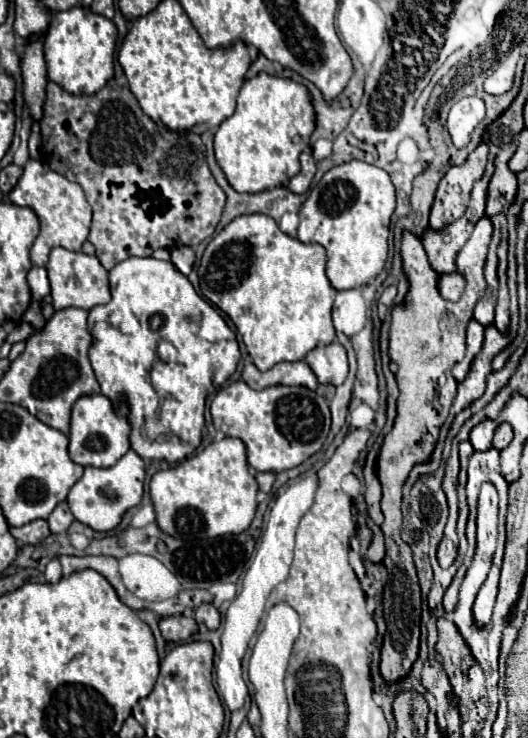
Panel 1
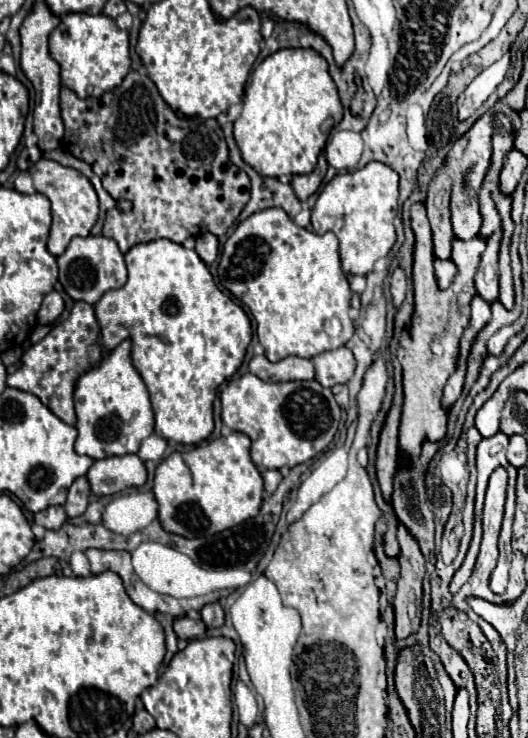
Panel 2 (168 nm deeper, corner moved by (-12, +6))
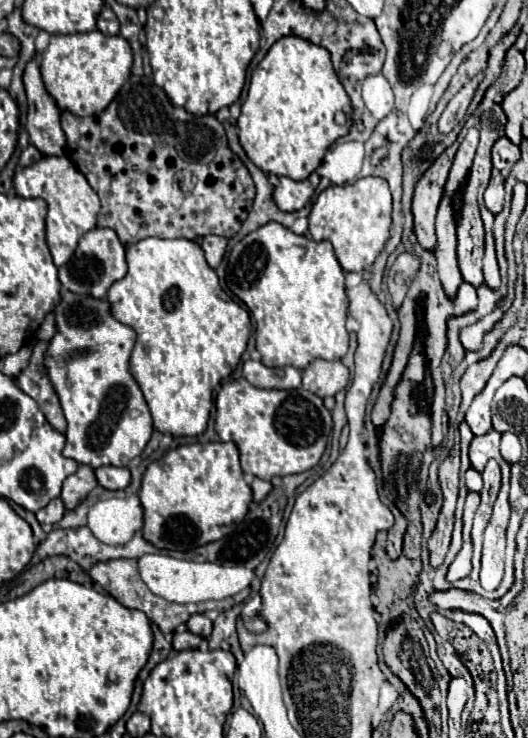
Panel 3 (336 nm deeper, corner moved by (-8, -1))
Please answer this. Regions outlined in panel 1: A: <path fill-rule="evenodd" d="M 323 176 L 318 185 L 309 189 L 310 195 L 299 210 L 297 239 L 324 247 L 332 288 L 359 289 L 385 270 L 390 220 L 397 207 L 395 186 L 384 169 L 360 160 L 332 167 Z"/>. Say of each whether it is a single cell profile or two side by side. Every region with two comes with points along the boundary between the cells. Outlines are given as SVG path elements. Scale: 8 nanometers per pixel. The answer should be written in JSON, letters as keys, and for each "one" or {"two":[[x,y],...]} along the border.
{"A":"one"}

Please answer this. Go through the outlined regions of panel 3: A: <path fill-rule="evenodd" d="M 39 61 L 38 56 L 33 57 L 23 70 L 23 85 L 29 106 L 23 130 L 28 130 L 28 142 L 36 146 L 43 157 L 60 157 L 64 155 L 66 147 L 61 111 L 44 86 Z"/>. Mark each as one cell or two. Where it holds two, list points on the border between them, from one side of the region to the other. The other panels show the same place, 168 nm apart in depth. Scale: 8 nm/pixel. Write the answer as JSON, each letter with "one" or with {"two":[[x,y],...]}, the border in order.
{"A":"one"}

